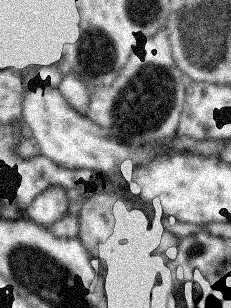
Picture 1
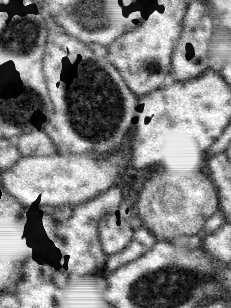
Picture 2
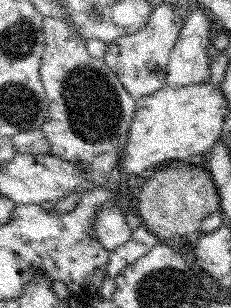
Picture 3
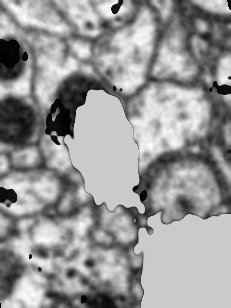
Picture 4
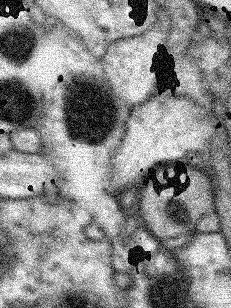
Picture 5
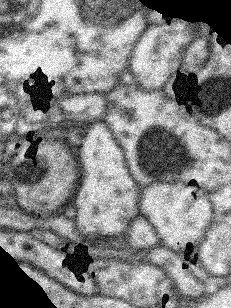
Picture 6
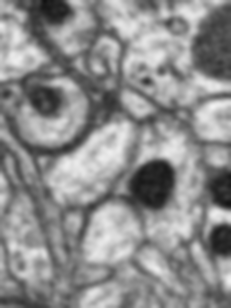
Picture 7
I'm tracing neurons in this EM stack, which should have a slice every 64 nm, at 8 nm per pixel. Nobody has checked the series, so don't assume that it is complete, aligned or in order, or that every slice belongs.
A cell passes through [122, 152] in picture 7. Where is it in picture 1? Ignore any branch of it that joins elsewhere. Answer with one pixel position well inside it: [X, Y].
[191, 189]

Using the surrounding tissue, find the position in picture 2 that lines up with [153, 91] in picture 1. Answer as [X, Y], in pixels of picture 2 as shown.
[92, 88]

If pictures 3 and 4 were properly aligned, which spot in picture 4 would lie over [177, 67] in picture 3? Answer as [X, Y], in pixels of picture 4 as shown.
[165, 57]

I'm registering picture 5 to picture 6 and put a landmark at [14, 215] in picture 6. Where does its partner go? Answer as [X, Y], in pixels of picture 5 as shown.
[219, 202]

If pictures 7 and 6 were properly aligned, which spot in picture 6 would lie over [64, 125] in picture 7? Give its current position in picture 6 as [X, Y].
[58, 171]

